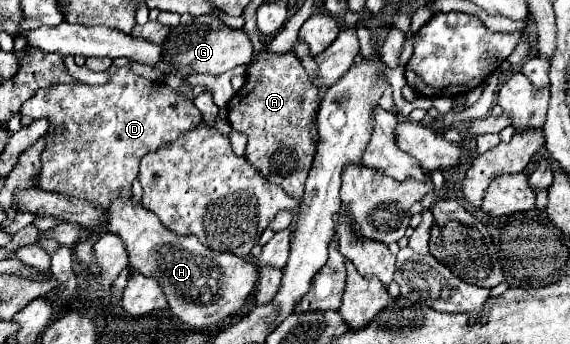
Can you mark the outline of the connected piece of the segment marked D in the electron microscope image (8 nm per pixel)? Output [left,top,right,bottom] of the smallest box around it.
[21,65,203,209]

